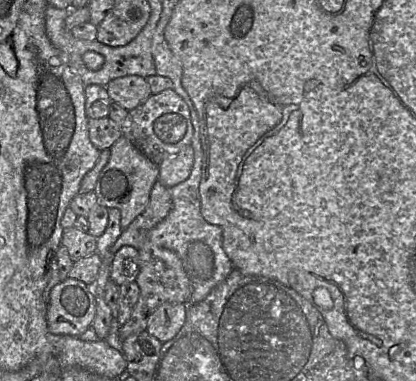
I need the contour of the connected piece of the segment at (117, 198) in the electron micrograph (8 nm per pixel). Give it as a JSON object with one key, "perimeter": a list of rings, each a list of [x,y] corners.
{"perimeter":[[[124,134],[111,146],[110,158],[101,170],[94,192],[98,203],[121,212],[124,230],[141,215],[150,201],[151,190],[159,178],[159,165],[146,157]]]}

